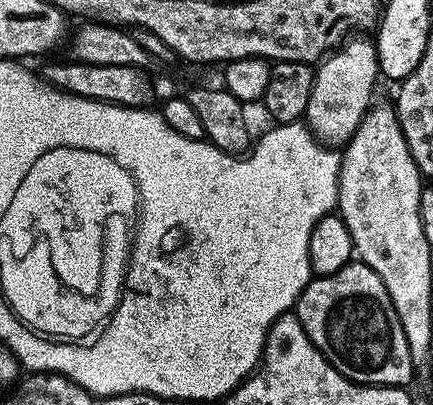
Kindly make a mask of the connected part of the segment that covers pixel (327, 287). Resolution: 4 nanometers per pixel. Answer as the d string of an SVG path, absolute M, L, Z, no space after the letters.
M351 262L336 274L311 279L297 302L296 315L316 350L324 354L326 361L354 384L364 384L371 388L409 389L410 383L415 383L412 351L409 350L404 326L401 325L384 282L366 264Z

